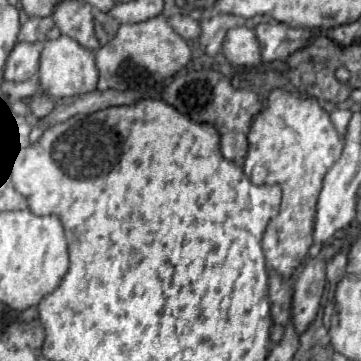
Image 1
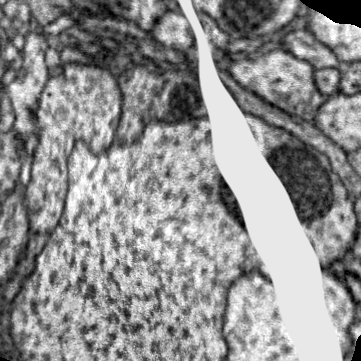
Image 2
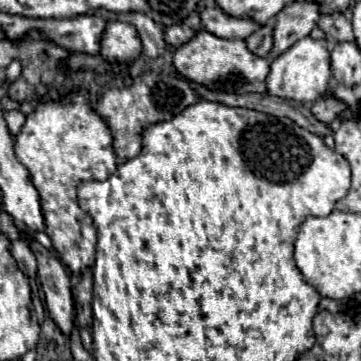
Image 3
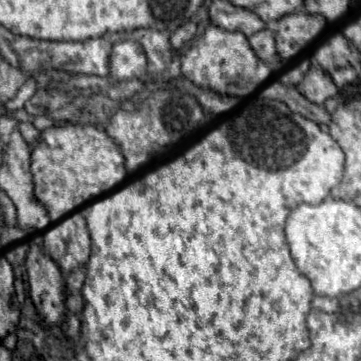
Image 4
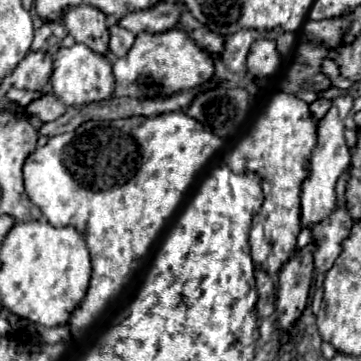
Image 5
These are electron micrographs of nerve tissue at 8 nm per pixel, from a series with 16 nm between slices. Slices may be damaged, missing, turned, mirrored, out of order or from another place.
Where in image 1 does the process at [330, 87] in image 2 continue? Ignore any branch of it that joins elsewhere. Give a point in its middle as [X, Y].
[105, 28]

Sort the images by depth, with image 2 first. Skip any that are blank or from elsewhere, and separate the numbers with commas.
2, 4, 5, 3, 1

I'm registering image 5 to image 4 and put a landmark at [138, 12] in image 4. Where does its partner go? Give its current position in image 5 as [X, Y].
[252, 13]

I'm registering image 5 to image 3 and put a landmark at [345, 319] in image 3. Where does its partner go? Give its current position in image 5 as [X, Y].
[40, 350]

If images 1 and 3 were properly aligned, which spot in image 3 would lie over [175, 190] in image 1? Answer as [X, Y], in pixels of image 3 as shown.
[187, 189]

